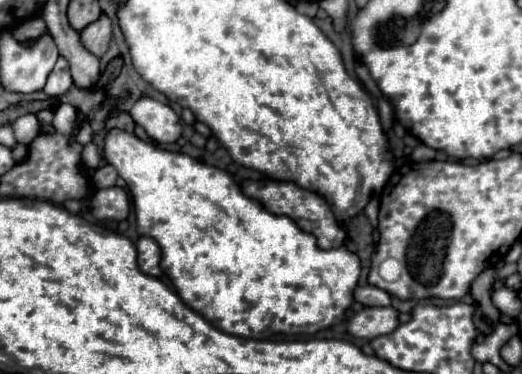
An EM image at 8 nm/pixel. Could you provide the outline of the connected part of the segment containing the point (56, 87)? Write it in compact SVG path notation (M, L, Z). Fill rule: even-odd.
M59 57L59 63L51 71L51 75L49 75L47 85L43 87L43 91L49 97L61 97L61 95L65 95L69 91L69 87L71 87L71 73L69 73L67 61L63 57Z

